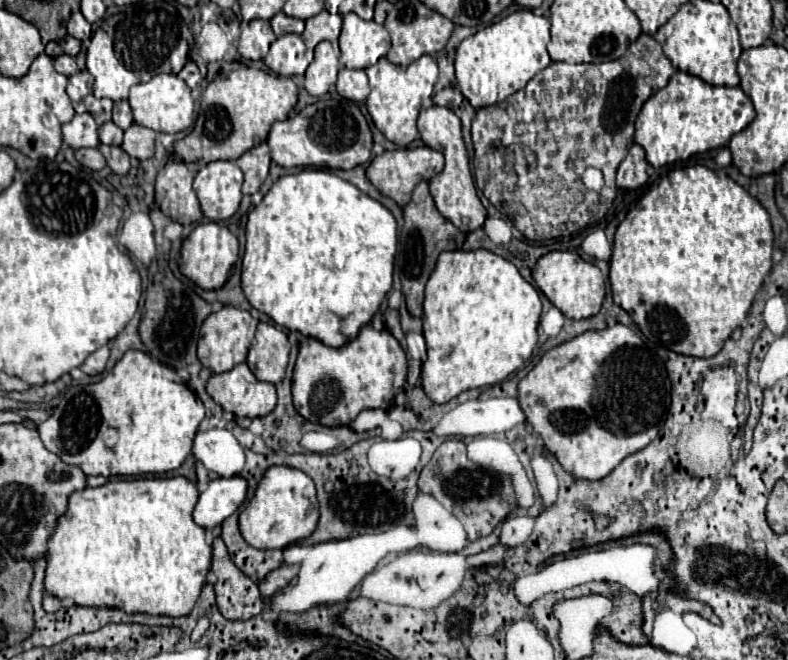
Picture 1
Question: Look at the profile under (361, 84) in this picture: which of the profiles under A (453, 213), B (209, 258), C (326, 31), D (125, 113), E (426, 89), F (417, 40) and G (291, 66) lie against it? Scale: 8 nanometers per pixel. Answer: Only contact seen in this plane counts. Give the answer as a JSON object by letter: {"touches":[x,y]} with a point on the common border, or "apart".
{"A":"apart","B":"apart","C":"apart","D":"apart","E":{"touches":[368,83]},"F":"apart","G":"apart"}

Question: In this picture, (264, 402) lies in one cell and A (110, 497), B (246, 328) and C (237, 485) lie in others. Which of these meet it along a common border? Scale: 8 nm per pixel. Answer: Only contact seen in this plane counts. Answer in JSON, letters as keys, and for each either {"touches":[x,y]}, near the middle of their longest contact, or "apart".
{"A":"apart","B":{"touches":[229,370]},"C":"apart"}

